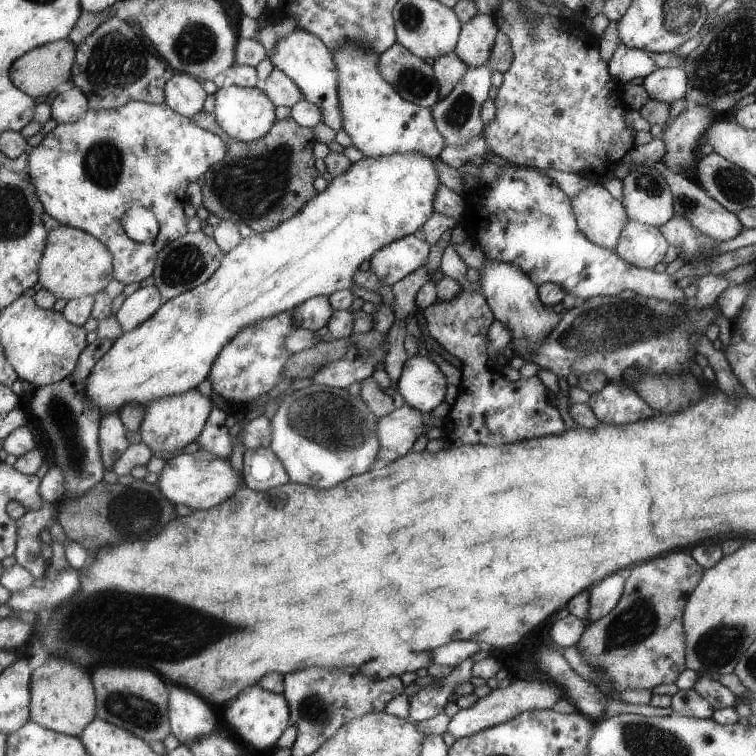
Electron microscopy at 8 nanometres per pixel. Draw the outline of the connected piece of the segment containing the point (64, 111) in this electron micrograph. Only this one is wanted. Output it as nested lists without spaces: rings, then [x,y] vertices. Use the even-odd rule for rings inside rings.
[[[75,86],[58,95],[52,103],[52,108],[54,119],[60,124],[80,122],[90,112],[91,99],[82,88]]]

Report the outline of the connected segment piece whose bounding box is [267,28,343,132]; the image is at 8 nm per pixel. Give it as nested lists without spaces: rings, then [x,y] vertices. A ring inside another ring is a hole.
[[[296,28],[288,33],[286,38],[278,40],[270,58],[273,66],[290,76],[301,88],[303,99],[316,104],[322,110],[322,122],[338,132],[343,129],[343,114],[339,100],[339,68],[331,50],[315,34],[310,34],[302,28]]]

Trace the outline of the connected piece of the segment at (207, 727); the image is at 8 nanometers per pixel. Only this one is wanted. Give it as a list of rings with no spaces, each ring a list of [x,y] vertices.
[[[168,682],[170,690],[171,732],[184,746],[190,746],[200,737],[207,737],[216,726],[216,714],[212,706],[186,686]]]

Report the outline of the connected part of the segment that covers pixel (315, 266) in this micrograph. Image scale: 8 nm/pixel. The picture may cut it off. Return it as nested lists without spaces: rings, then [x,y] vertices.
[[[422,153],[364,157],[353,162],[344,174],[333,178],[326,189],[318,192],[294,217],[270,230],[243,238],[236,248],[225,253],[222,264],[205,283],[163,302],[146,322],[122,333],[114,348],[92,372],[88,380],[88,396],[104,414],[112,414],[120,412],[122,406],[130,402],[150,405],[159,398],[198,388],[210,377],[216,357],[246,326],[275,317],[318,295],[330,296],[339,290],[353,291],[355,274],[362,262],[383,246],[415,234],[434,214],[440,185],[436,160]]]

